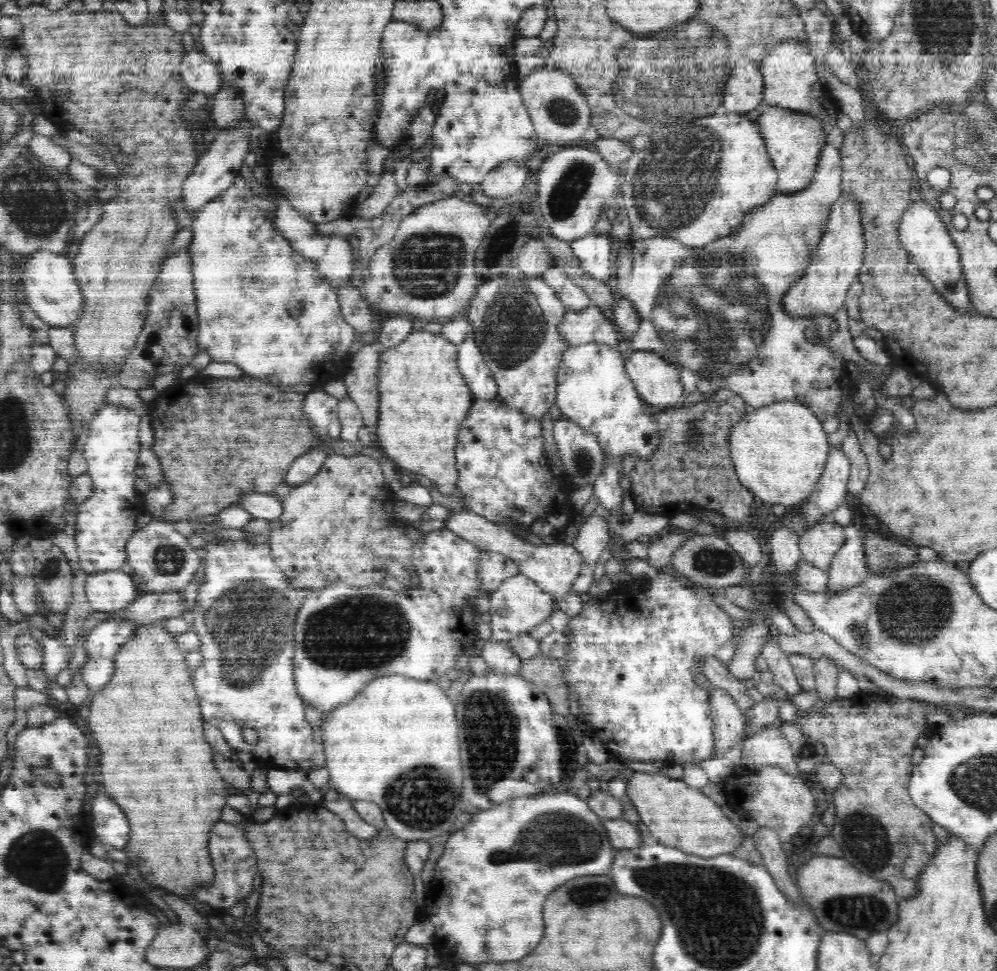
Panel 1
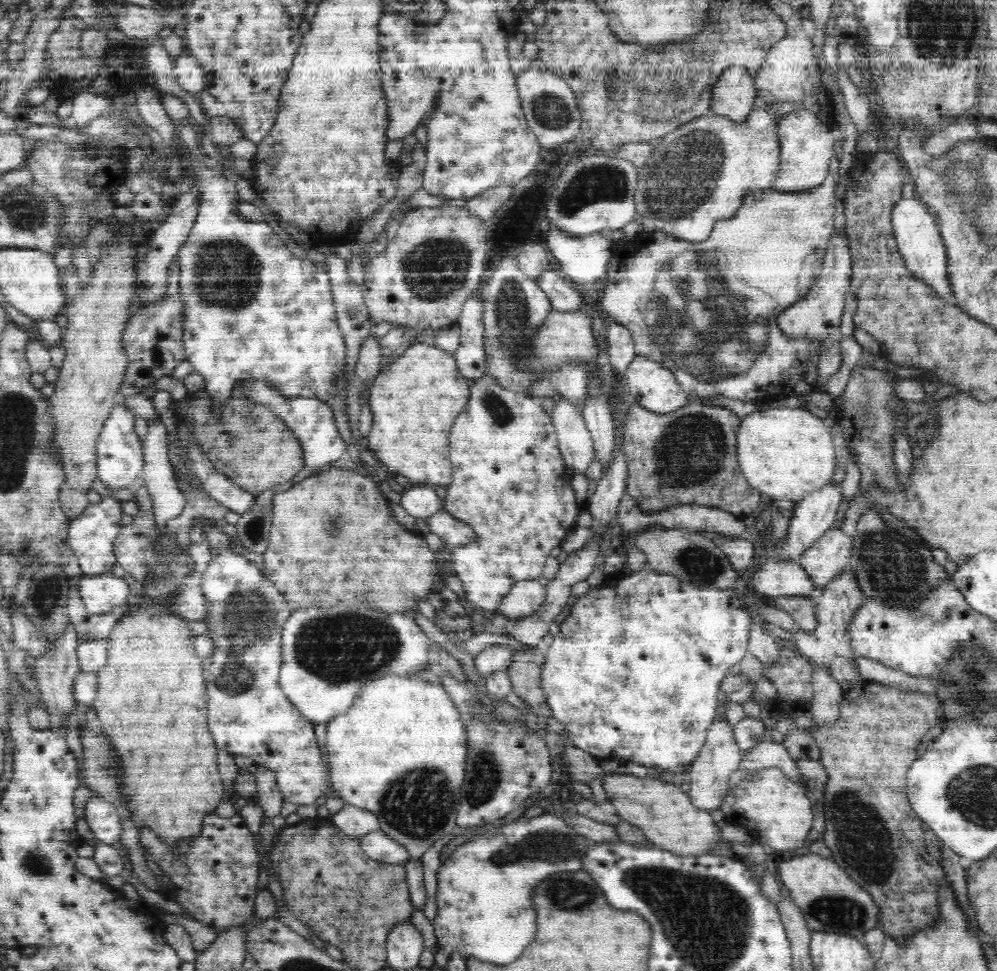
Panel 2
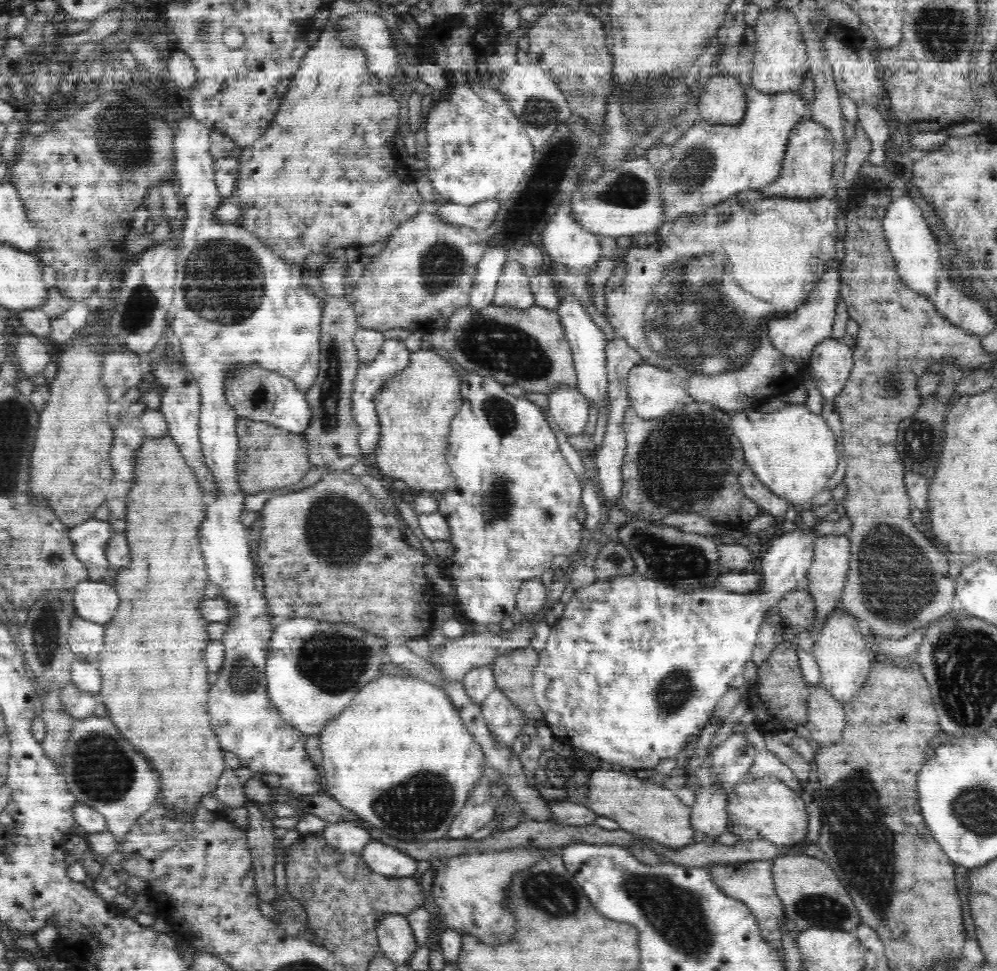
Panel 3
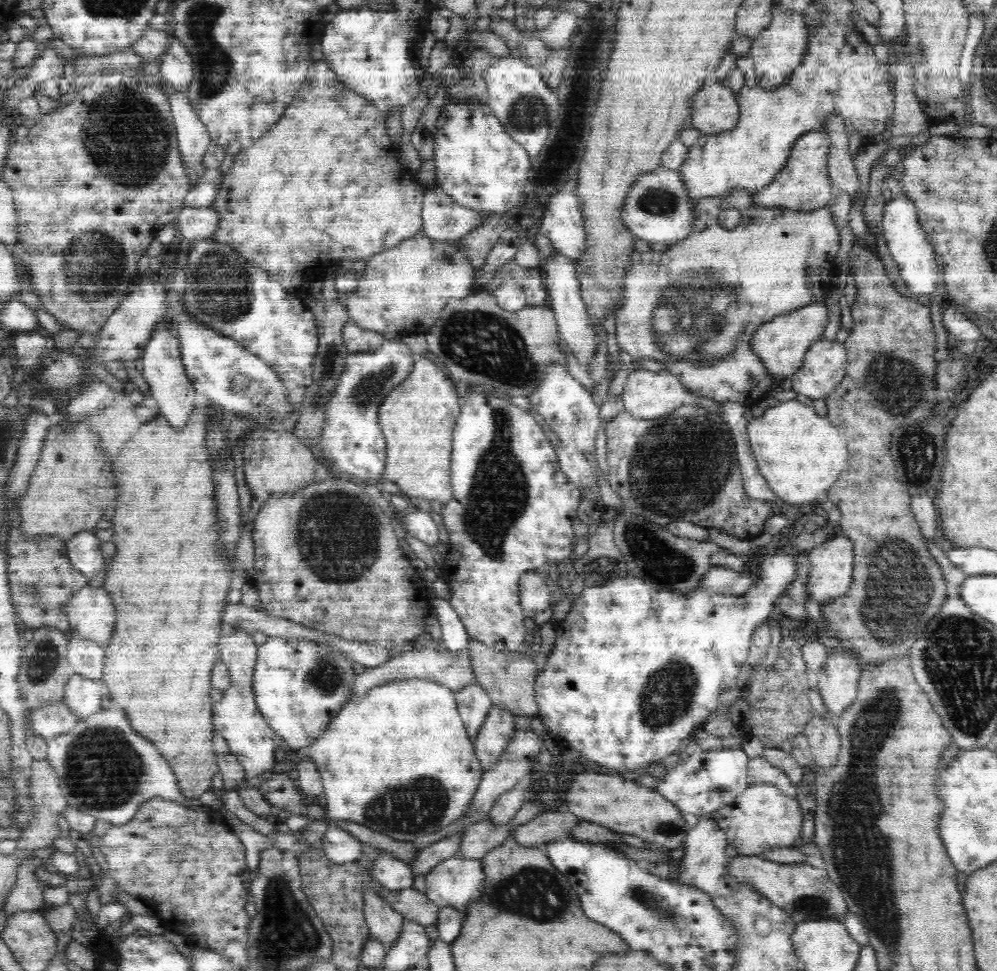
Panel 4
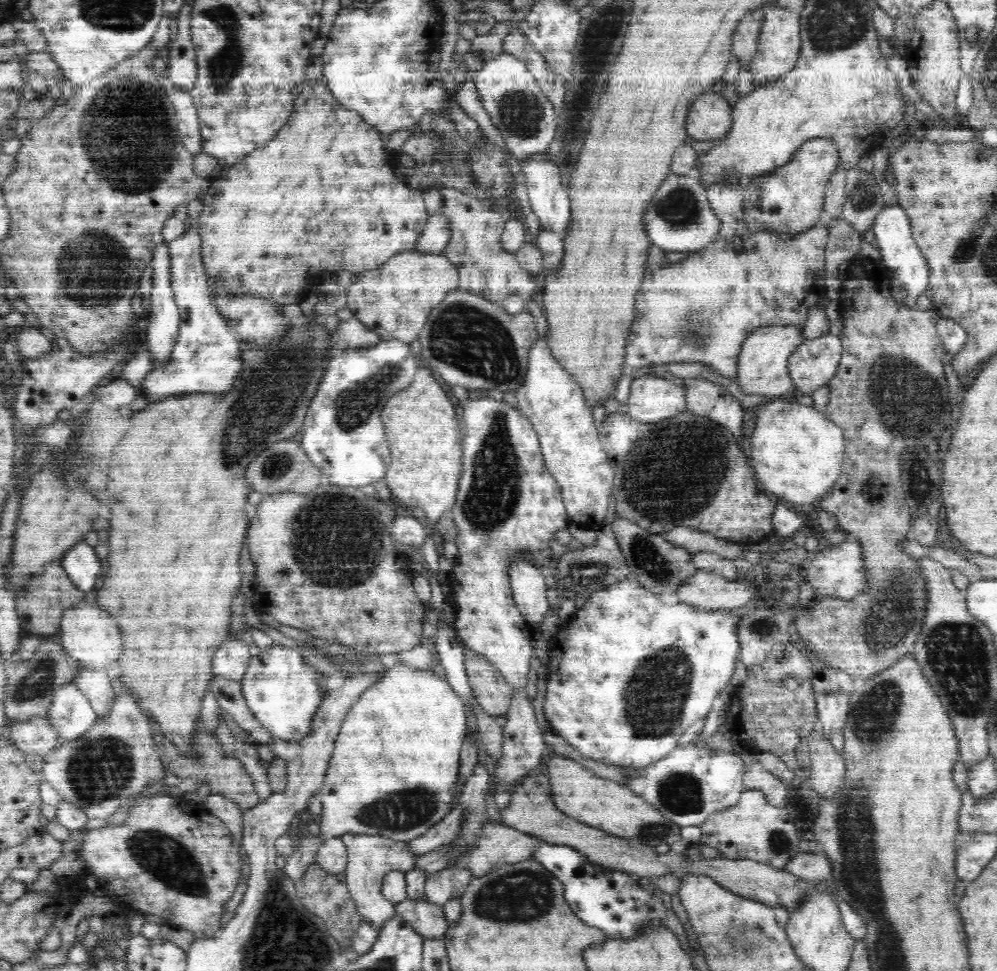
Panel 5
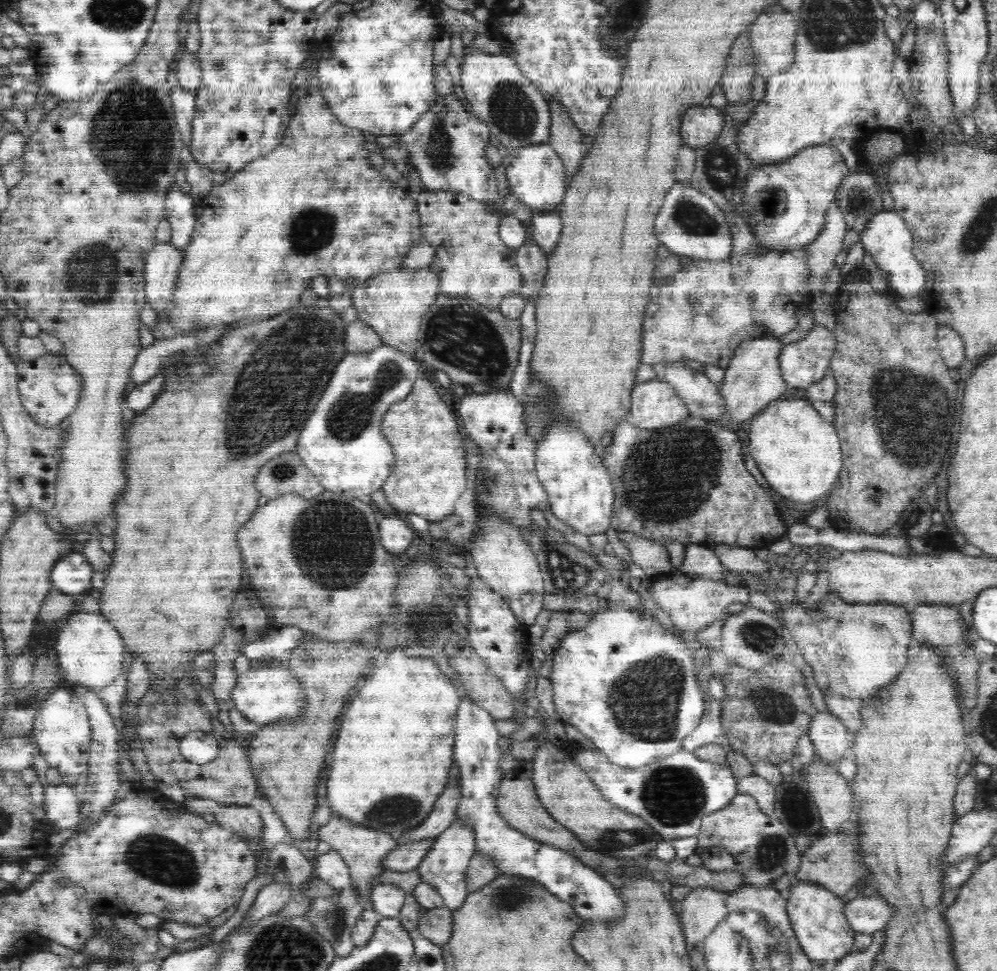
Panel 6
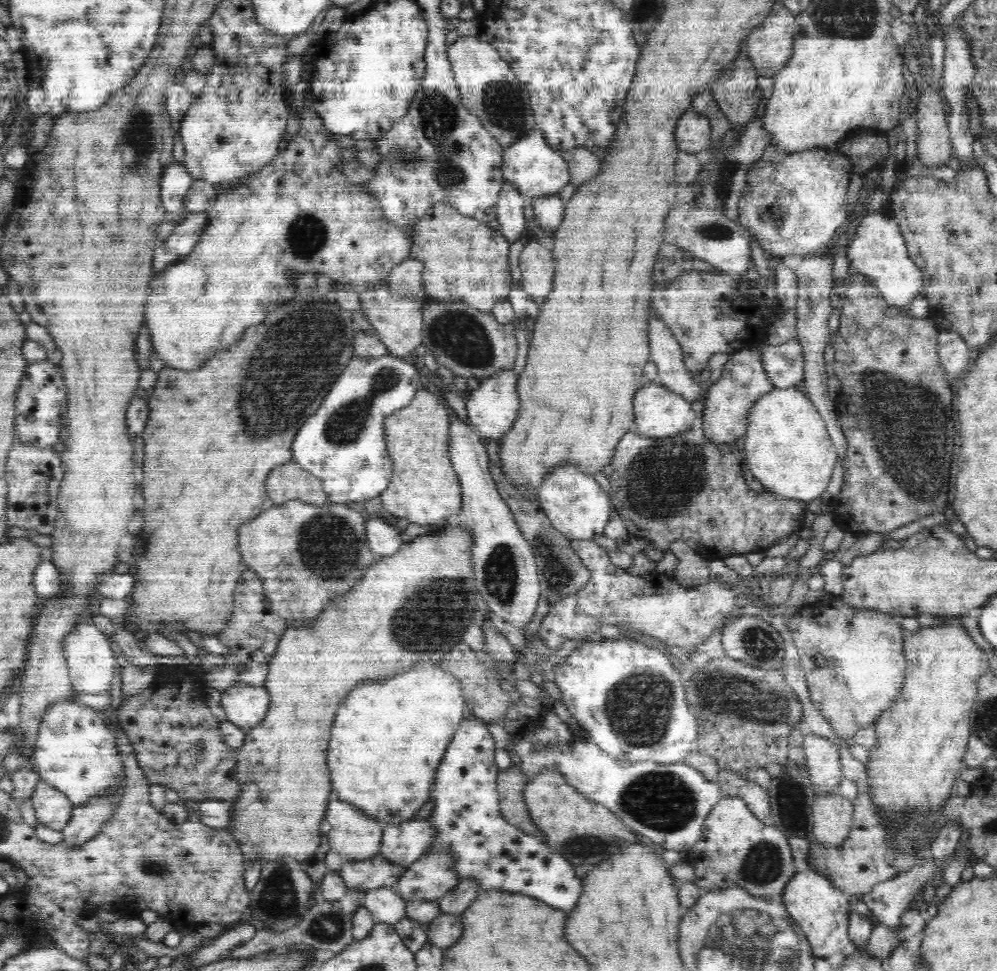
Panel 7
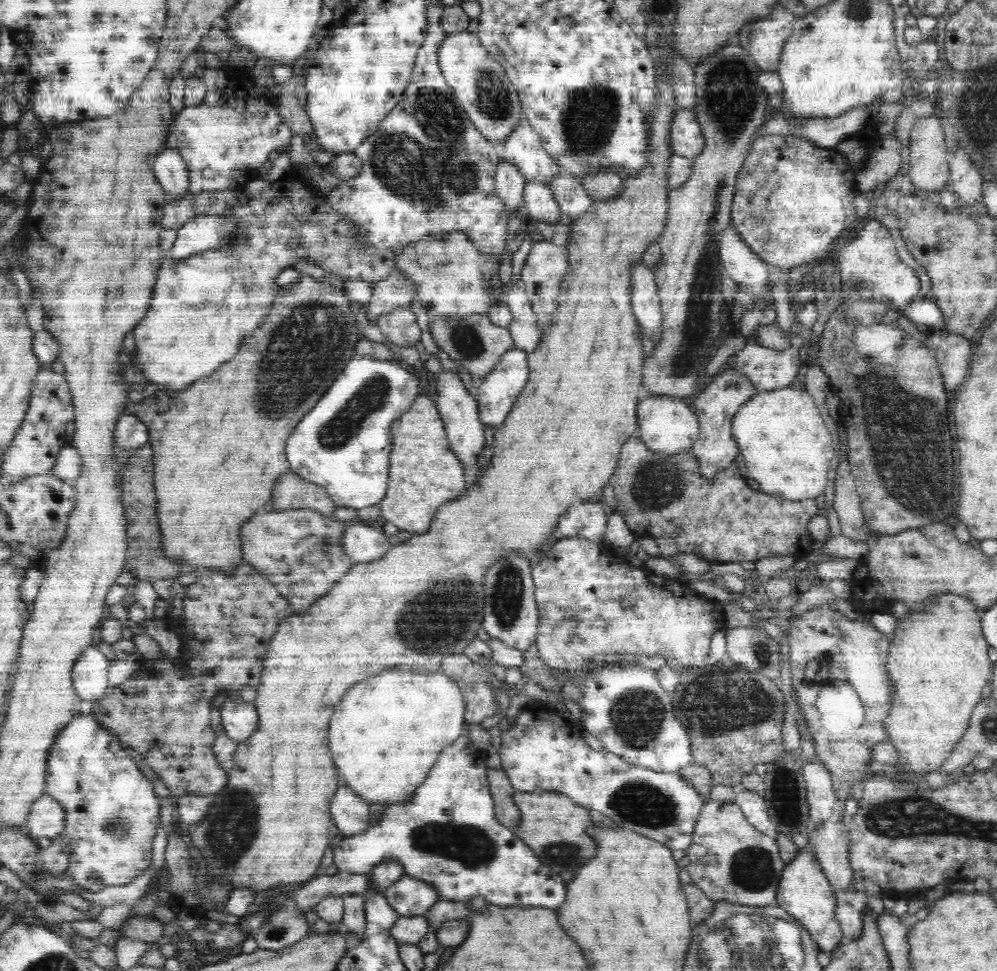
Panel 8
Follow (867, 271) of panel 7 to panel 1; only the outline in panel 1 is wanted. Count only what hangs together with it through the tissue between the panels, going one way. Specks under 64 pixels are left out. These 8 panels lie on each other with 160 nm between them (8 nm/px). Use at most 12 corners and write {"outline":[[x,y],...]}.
{"outline":[[926,201],[898,236],[911,261],[958,312],[976,313],[961,254]]}

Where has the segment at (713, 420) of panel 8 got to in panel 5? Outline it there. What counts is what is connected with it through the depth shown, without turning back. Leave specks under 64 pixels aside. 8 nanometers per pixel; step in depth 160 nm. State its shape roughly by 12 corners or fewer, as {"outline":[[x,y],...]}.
{"outline":[[764,325],[746,338],[737,384],[746,395],[794,391],[788,360],[805,328]]}

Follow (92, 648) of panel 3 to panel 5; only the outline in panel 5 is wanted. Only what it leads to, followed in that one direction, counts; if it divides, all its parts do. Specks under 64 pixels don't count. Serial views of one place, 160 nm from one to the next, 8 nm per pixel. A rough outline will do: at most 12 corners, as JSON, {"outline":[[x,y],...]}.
{"outline":[[79,668],[73,682],[89,698],[97,720],[115,701],[108,671]]}

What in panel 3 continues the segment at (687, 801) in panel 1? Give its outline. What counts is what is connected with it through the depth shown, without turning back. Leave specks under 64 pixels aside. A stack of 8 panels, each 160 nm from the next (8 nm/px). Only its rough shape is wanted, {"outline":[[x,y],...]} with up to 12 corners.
{"outline":[[604,766],[583,804],[668,849],[692,844],[676,791]]}

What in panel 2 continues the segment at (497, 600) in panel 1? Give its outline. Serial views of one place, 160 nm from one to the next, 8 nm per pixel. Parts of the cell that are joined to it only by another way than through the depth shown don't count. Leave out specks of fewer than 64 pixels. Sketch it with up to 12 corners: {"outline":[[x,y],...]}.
{"outline":[[539,579],[514,583],[502,598],[494,618],[504,621],[529,617],[546,602]]}

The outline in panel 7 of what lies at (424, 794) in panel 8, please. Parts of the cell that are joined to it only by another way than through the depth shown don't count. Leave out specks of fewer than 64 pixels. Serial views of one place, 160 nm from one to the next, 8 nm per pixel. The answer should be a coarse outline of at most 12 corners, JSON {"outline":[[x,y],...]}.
{"outline":[[463,719],[429,792],[436,840],[481,893],[570,910],[573,864],[502,817],[497,748]]}

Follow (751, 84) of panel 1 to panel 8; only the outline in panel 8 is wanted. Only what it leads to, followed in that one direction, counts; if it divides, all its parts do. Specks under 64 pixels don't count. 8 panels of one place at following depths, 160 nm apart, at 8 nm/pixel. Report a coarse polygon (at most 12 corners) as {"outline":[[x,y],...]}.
{"outline":[[678,108],[670,146],[686,158],[700,154],[705,140],[693,109]]}

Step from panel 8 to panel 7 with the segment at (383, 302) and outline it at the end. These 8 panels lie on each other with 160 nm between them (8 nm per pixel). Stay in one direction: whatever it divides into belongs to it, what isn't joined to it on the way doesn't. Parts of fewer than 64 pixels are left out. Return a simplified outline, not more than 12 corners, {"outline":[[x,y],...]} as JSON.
{"outline":[[407,258],[385,278],[400,296],[421,290],[423,262]]}

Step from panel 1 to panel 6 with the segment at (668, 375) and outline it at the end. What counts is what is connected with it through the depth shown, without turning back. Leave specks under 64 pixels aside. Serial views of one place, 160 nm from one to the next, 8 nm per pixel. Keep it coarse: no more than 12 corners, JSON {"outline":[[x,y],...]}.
{"outline":[[661,377],[637,383],[628,417],[644,430],[689,415]]}

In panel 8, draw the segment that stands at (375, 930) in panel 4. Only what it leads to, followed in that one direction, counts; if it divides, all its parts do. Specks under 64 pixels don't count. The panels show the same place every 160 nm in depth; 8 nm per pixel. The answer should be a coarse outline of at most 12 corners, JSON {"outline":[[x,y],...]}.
{"outline":[[338,786],[330,806],[344,837],[370,828],[370,803]]}

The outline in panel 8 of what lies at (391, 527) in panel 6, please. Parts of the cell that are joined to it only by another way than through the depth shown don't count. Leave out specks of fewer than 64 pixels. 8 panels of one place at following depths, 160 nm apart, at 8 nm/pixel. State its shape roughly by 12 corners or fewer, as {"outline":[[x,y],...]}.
{"outline":[[349,523],[344,551],[353,564],[370,562],[392,548],[376,528]]}

